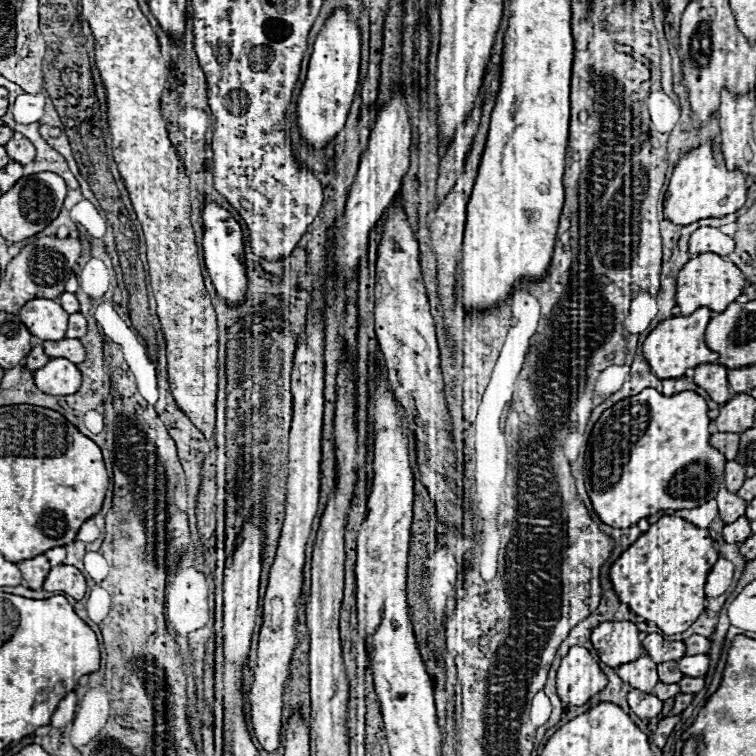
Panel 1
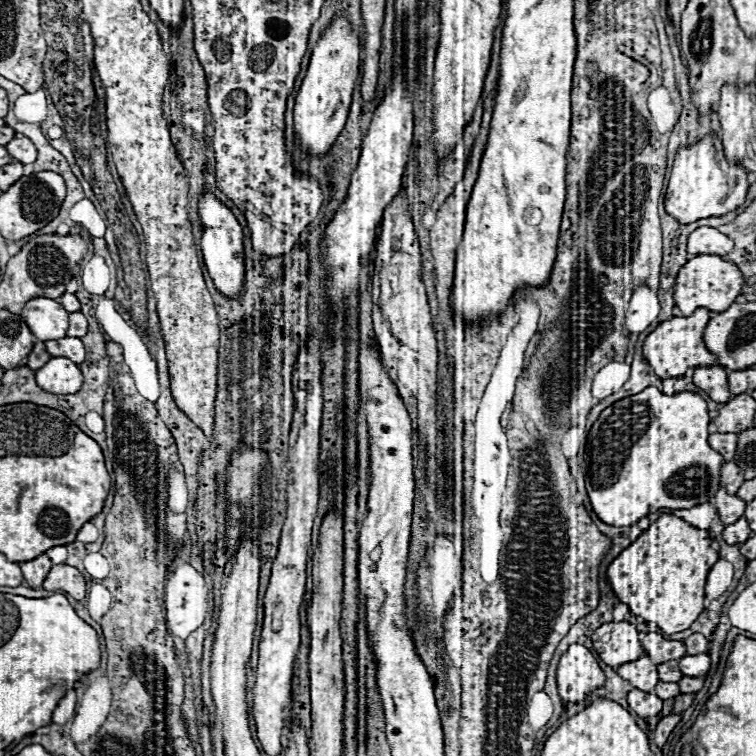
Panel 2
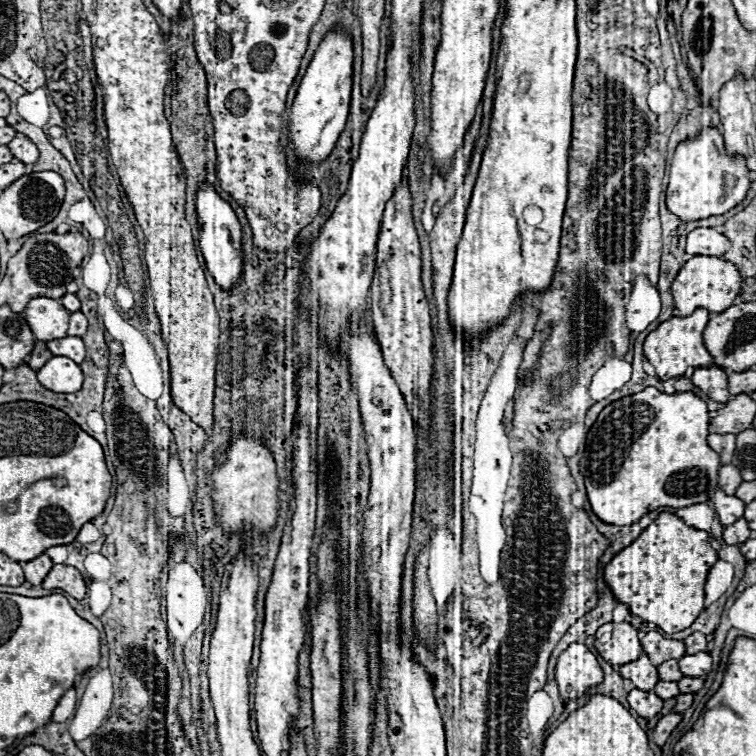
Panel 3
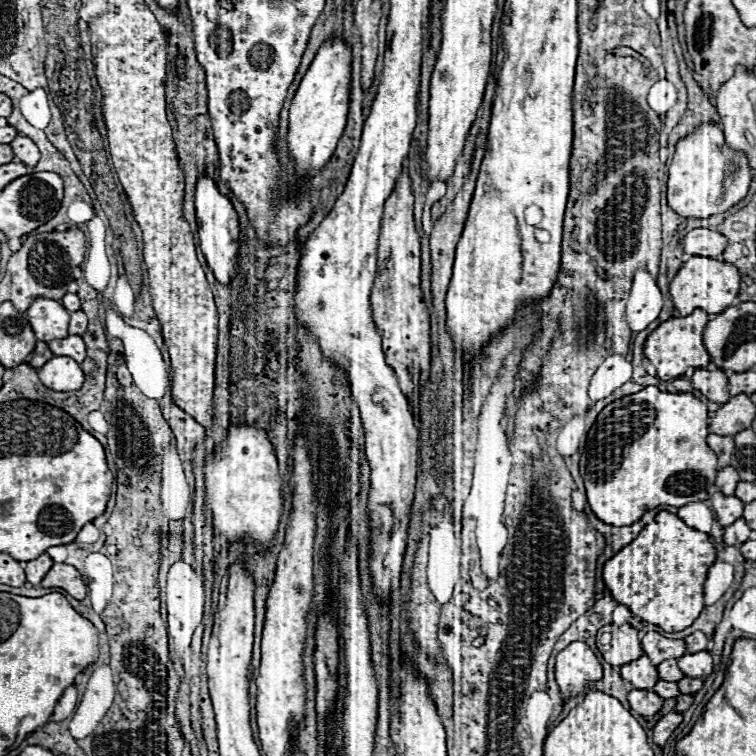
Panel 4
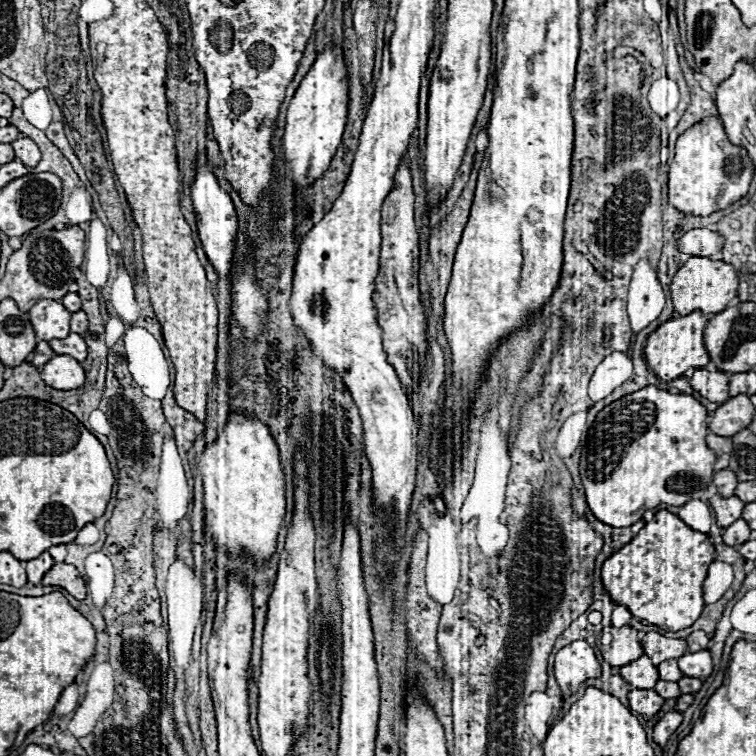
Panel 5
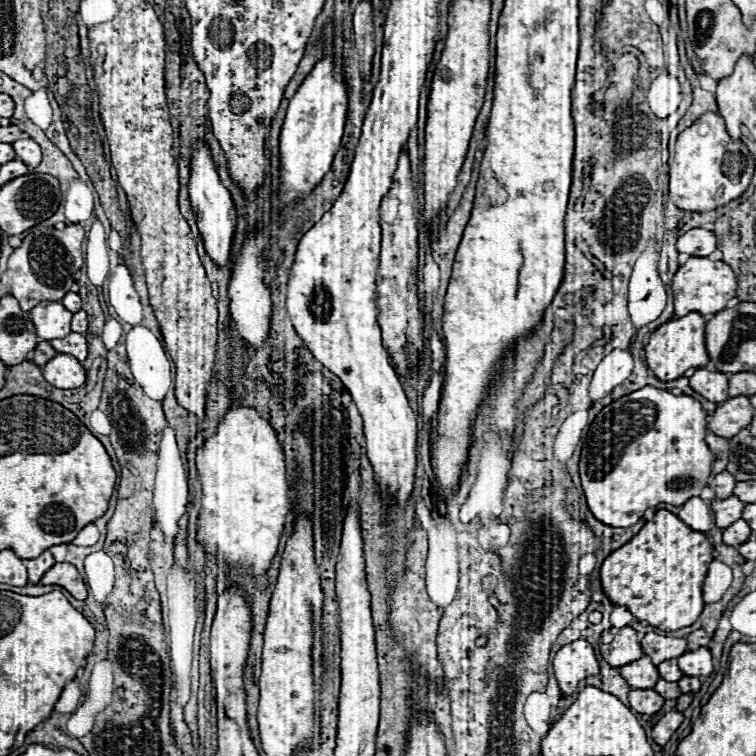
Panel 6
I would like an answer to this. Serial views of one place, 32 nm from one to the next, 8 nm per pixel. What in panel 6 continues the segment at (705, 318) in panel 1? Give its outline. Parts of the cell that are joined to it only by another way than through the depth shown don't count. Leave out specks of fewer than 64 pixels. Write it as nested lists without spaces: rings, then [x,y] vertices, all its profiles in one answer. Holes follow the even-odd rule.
[[[690,312],[684,318],[674,318],[662,324],[646,344],[648,368],[664,382],[680,378],[688,368],[704,368],[708,364],[708,352],[704,346],[704,326],[706,318],[698,312]]]

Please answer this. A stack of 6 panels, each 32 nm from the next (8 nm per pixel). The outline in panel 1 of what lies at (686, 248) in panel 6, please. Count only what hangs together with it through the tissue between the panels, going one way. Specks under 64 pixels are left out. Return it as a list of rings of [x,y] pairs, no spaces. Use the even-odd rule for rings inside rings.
[[[698,228],[696,232],[692,232],[690,242],[688,242],[688,252],[692,256],[698,254],[718,254],[718,256],[728,256],[728,252],[732,252],[734,248],[734,240],[726,234],[722,234],[718,228]]]

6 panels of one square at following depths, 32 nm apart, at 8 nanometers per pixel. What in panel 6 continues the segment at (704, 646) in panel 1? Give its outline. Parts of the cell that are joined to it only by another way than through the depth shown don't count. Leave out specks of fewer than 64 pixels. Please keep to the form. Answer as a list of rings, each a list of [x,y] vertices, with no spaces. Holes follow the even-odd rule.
[[[700,628],[700,630],[694,630],[692,634],[688,634],[686,640],[688,640],[688,650],[696,650],[696,648],[700,648],[700,646],[708,646],[710,636]]]

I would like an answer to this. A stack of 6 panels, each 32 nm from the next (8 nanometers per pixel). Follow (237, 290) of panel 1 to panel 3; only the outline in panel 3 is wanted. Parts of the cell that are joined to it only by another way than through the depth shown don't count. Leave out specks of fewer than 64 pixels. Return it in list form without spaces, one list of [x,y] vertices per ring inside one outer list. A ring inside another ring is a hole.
[[[206,180],[198,188],[196,212],[200,220],[200,250],[204,254],[206,266],[214,276],[216,284],[220,284],[224,290],[232,290],[242,274],[242,242],[240,242],[242,228],[236,218],[236,212],[224,198],[218,196],[214,186]]]

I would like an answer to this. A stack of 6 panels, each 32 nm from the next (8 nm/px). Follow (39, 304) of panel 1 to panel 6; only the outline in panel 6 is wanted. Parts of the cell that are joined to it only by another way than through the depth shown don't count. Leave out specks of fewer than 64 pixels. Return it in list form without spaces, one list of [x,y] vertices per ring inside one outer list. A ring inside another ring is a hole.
[[[40,302],[36,308],[30,310],[30,316],[32,316],[32,322],[36,326],[36,334],[42,340],[64,338],[72,332],[70,330],[72,312],[68,312],[58,302]]]

